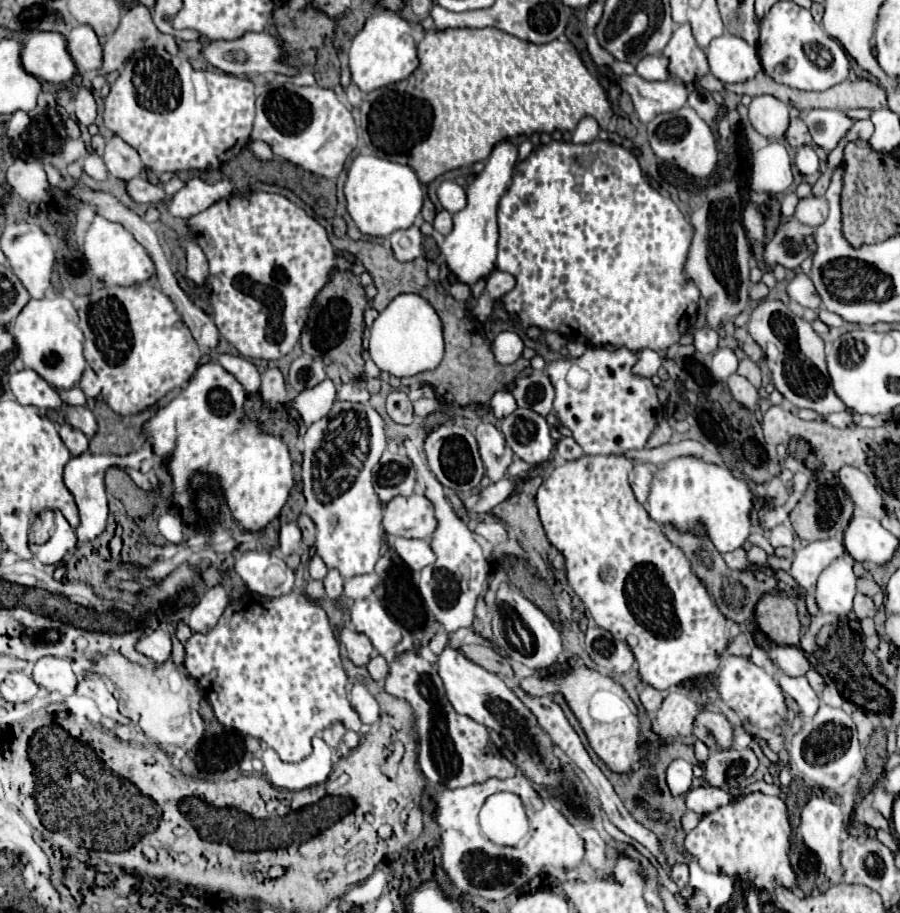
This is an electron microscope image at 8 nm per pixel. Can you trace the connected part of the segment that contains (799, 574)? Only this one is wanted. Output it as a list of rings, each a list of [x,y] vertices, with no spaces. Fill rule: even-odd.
[[[825,539],[825,541],[813,541],[809,545],[805,545],[803,549],[799,549],[793,557],[791,563],[791,577],[797,581],[797,585],[813,595],[815,593],[815,585],[819,575],[823,573],[823,569],[827,569],[831,565],[833,559],[837,559],[843,553],[843,545],[835,539]]]

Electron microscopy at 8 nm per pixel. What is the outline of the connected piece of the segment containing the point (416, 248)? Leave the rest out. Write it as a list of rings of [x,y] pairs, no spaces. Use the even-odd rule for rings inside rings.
[[[409,227],[403,231],[395,231],[391,233],[391,247],[393,253],[397,257],[397,261],[413,261],[417,257],[423,255],[423,247],[421,247],[421,231],[419,227]]]

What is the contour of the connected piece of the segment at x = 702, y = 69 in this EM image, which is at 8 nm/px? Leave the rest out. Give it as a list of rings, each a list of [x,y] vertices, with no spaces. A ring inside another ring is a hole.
[[[679,25],[675,29],[663,55],[669,57],[669,69],[681,81],[699,81],[701,75],[709,73],[705,49],[695,43],[689,25]]]

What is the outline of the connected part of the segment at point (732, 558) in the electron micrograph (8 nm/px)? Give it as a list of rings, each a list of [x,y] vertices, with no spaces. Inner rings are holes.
[[[735,549],[731,553],[725,553],[723,559],[729,569],[737,569],[737,571],[747,571],[747,565],[751,565],[751,561],[743,549]]]

